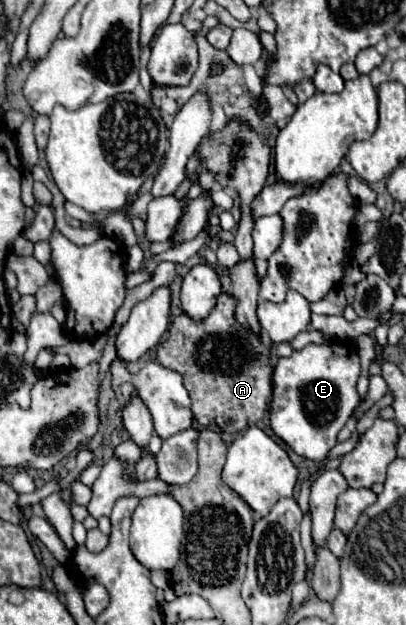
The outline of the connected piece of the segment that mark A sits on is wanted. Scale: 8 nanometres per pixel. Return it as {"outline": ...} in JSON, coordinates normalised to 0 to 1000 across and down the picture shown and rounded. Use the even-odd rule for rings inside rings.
{"outline":[[[549,466],[515,510],[485,517],[446,501],[421,514],[416,539],[387,552],[387,578],[451,600],[475,642],[475,664],[495,683],[594,693],[653,664],[667,638],[667,552],[648,533],[608,530],[579,510],[579,478]]]}

